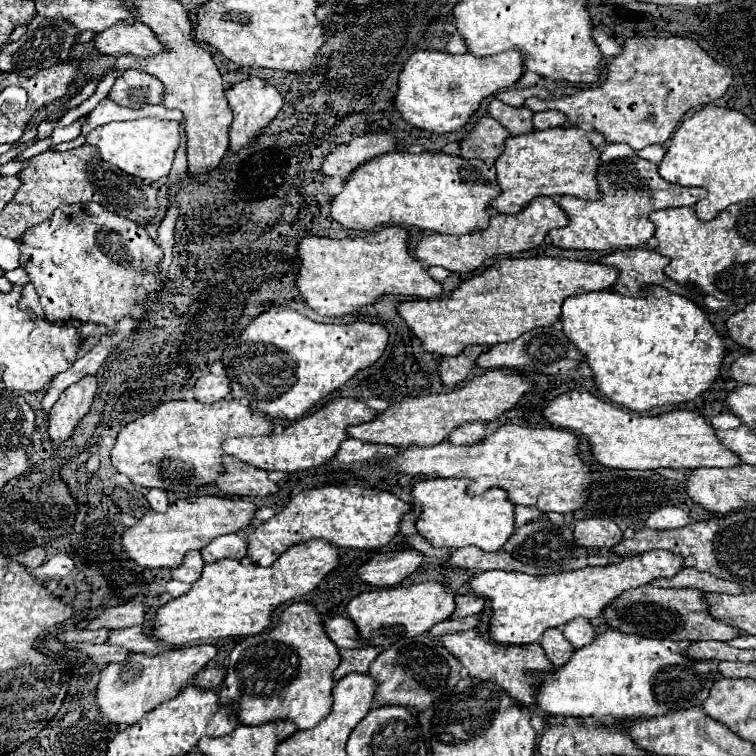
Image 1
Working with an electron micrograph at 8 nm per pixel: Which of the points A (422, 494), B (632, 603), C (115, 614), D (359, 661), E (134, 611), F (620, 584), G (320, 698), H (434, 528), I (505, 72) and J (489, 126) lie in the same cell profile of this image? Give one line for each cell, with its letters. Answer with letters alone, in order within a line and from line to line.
A H
B
C E
D
F
G
I
J

